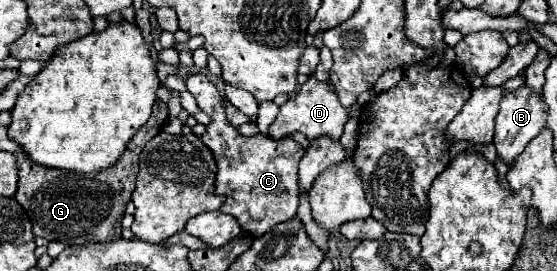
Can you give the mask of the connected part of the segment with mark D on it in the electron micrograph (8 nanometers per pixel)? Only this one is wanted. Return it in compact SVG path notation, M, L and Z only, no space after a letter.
M309 76L309 80L301 86L301 90L295 94L295 98L291 98L289 102L285 102L281 106L275 122L269 126L269 134L271 134L271 138L283 138L293 132L301 132L309 140L315 140L317 136L331 136L333 140L339 140L347 120L349 120L349 112L339 102L331 84L321 82L315 76Z

